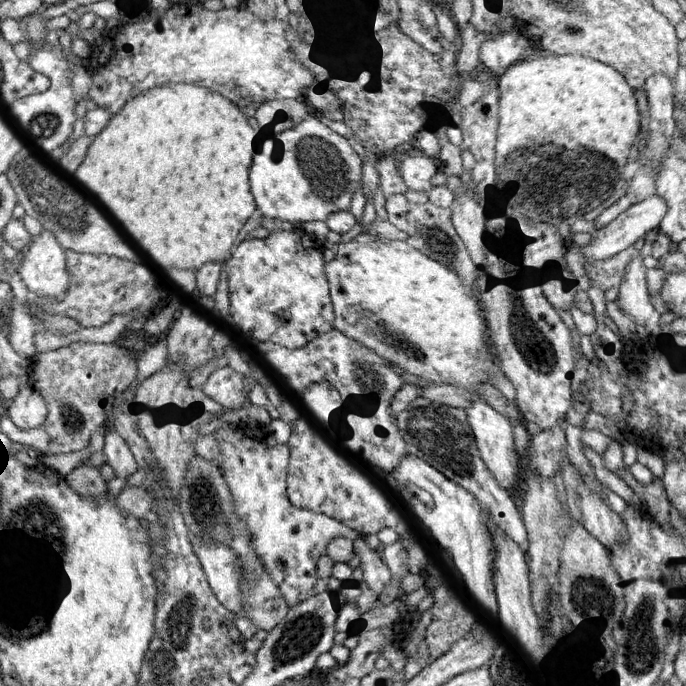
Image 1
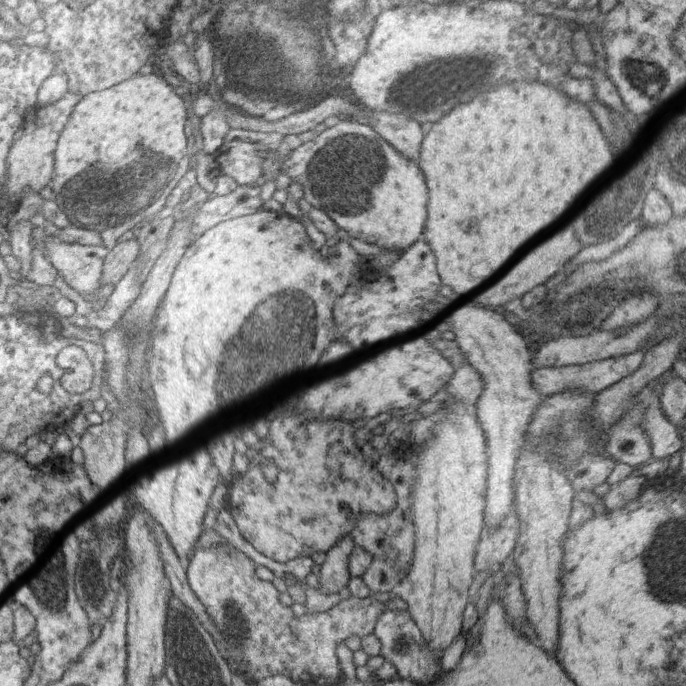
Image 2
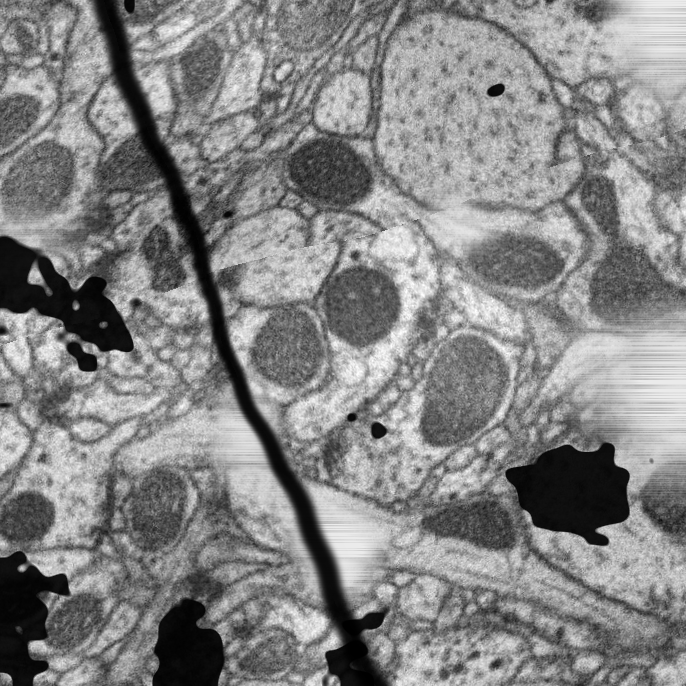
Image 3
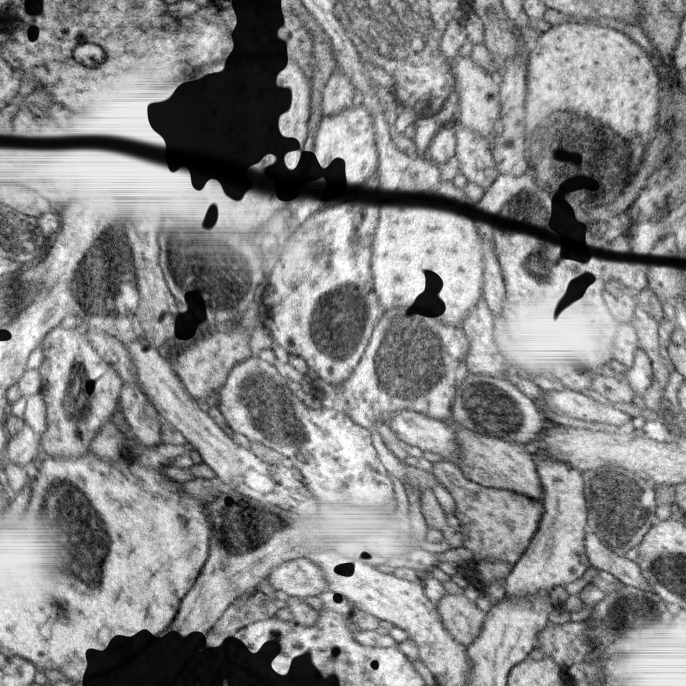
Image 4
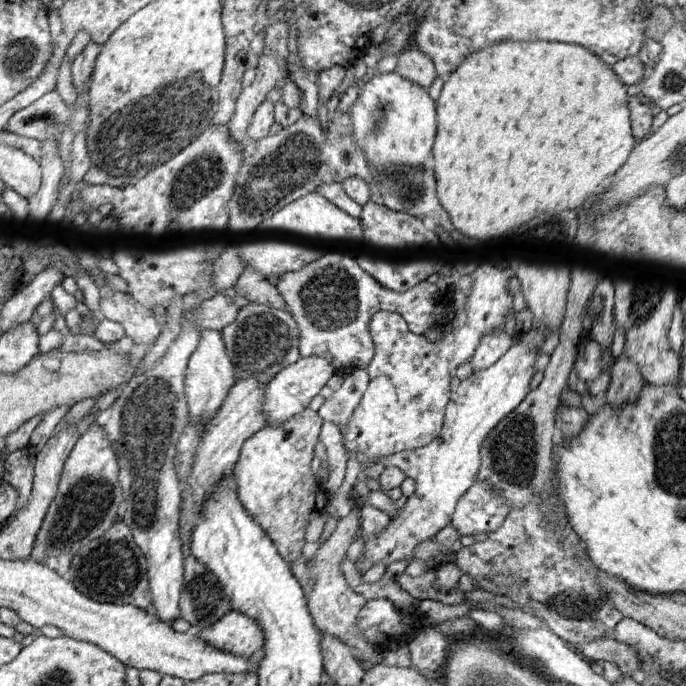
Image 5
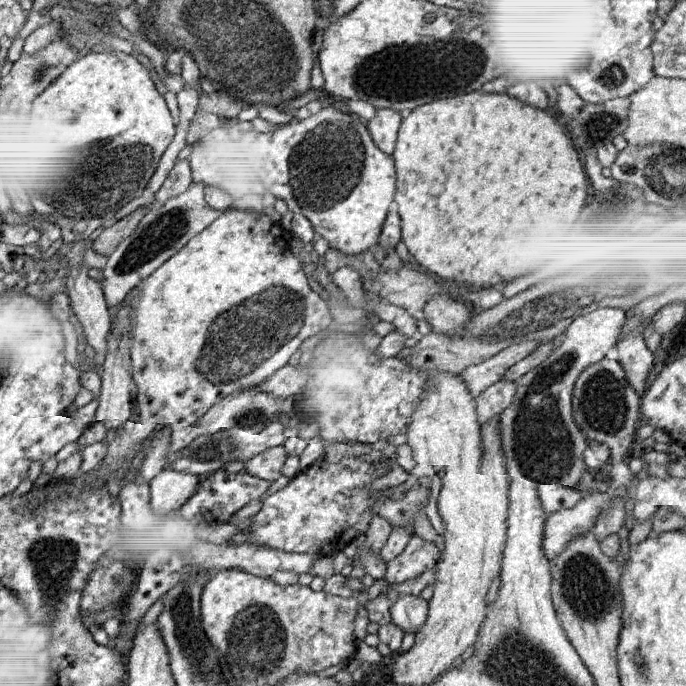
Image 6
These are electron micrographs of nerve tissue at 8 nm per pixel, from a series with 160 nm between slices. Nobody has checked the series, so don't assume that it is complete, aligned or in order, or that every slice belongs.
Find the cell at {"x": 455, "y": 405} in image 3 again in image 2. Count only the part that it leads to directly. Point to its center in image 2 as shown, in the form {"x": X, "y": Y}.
{"x": 323, "y": 478}

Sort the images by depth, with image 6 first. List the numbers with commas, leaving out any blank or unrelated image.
6, 2, 1, 5, 4, 3

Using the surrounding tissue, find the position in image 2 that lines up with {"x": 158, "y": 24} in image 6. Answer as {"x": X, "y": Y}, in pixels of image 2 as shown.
{"x": 176, "y": 51}

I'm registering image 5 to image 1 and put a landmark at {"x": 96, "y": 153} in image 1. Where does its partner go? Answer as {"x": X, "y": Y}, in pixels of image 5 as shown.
{"x": 608, "y": 105}

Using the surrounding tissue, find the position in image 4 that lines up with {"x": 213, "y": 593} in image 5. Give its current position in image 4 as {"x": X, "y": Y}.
{"x": 541, "y": 634}

